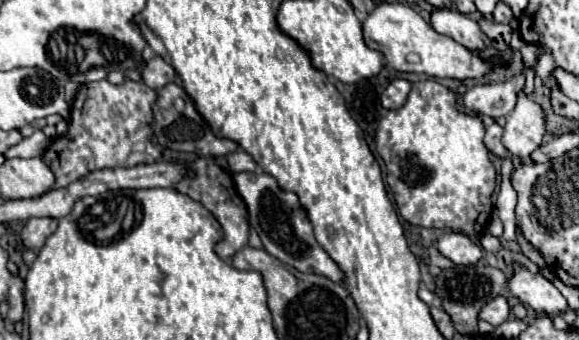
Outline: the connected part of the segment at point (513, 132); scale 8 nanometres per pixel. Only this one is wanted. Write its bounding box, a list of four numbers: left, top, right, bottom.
[504,94,546,158]

